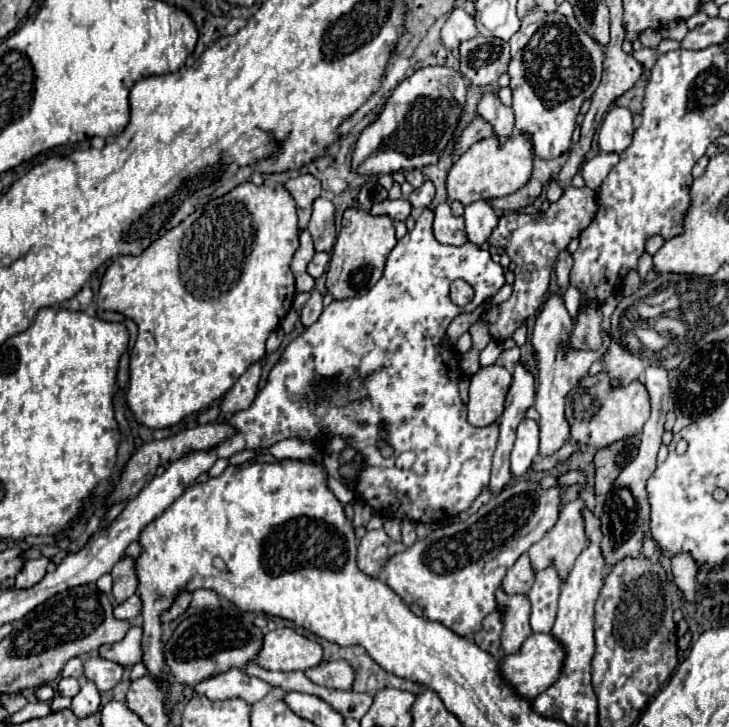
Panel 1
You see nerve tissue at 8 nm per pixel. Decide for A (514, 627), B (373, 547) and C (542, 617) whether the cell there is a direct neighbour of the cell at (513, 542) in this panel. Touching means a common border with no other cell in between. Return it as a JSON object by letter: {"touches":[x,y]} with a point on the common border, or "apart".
{"A":{"touches":[495,596]},"B":{"touches":[388,558]},"C":"apart"}

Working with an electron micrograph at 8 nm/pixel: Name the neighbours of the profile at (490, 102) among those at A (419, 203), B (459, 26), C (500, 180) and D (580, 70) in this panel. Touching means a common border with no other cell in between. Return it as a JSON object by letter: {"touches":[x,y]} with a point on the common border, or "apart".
{"A":"apart","B":"apart","C":{"touches":[498,141]},"D":{"touches":[514,118]}}

